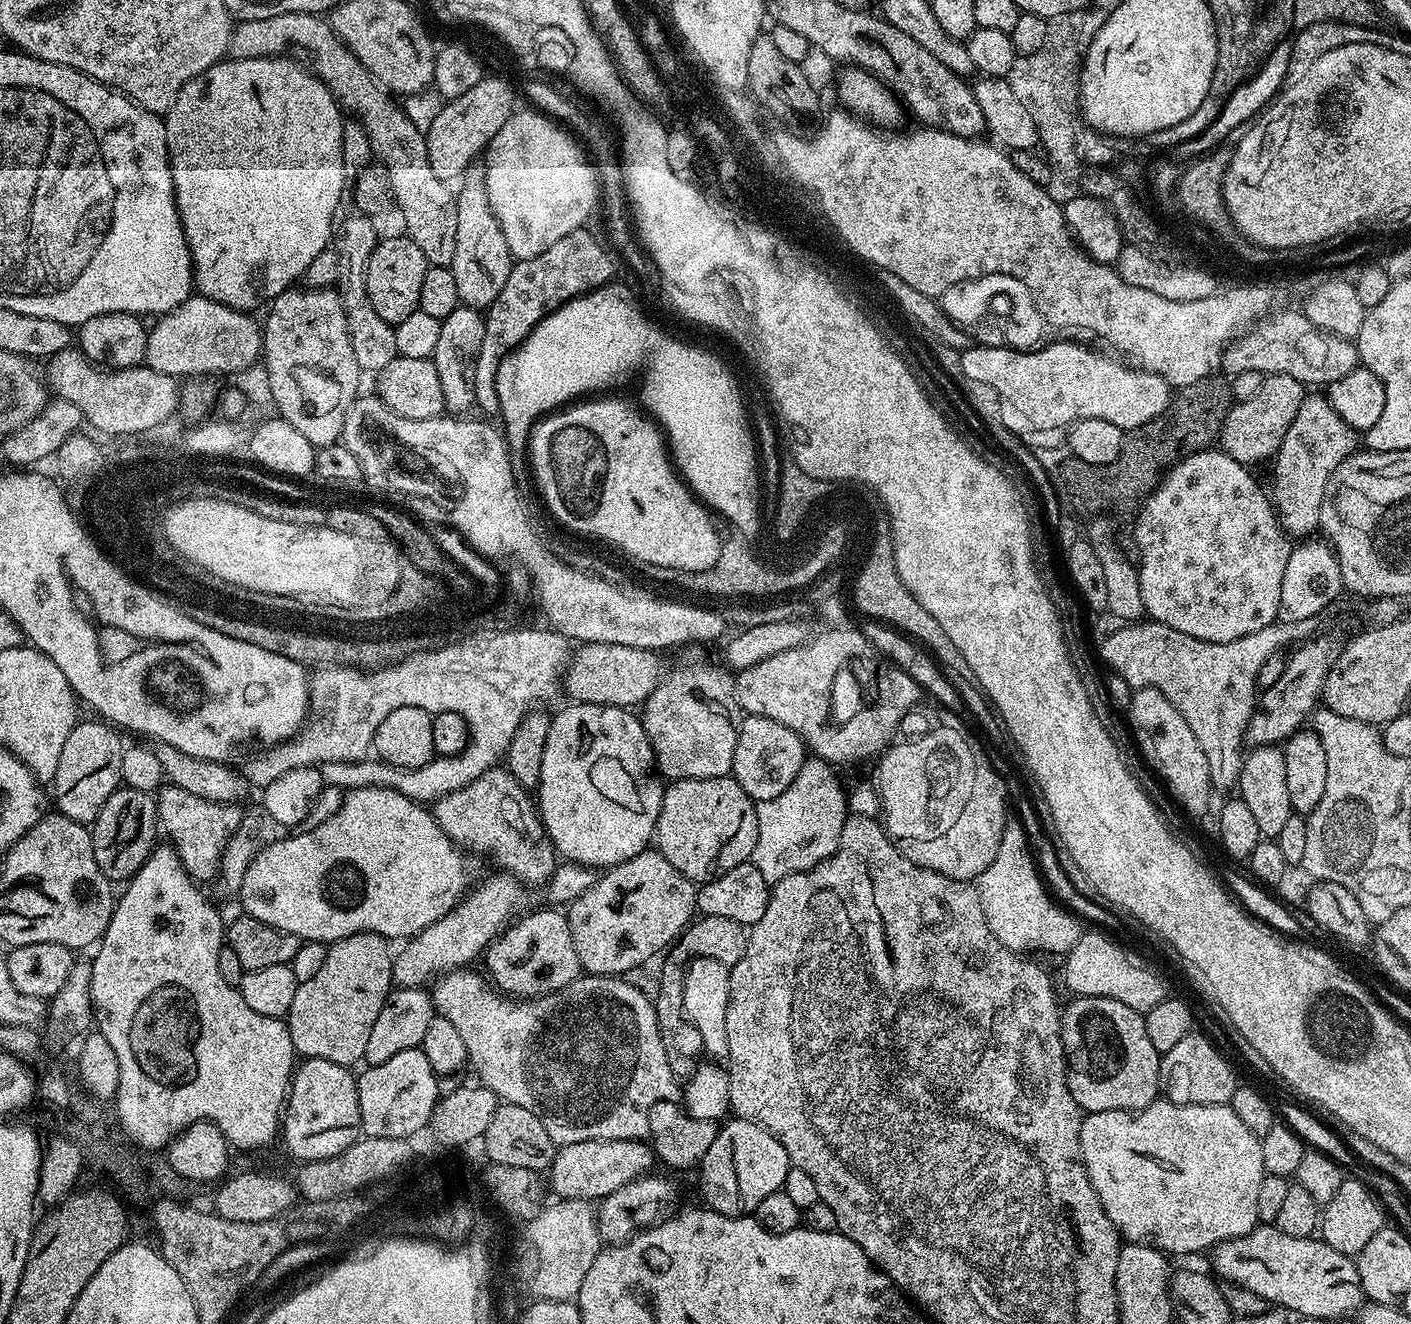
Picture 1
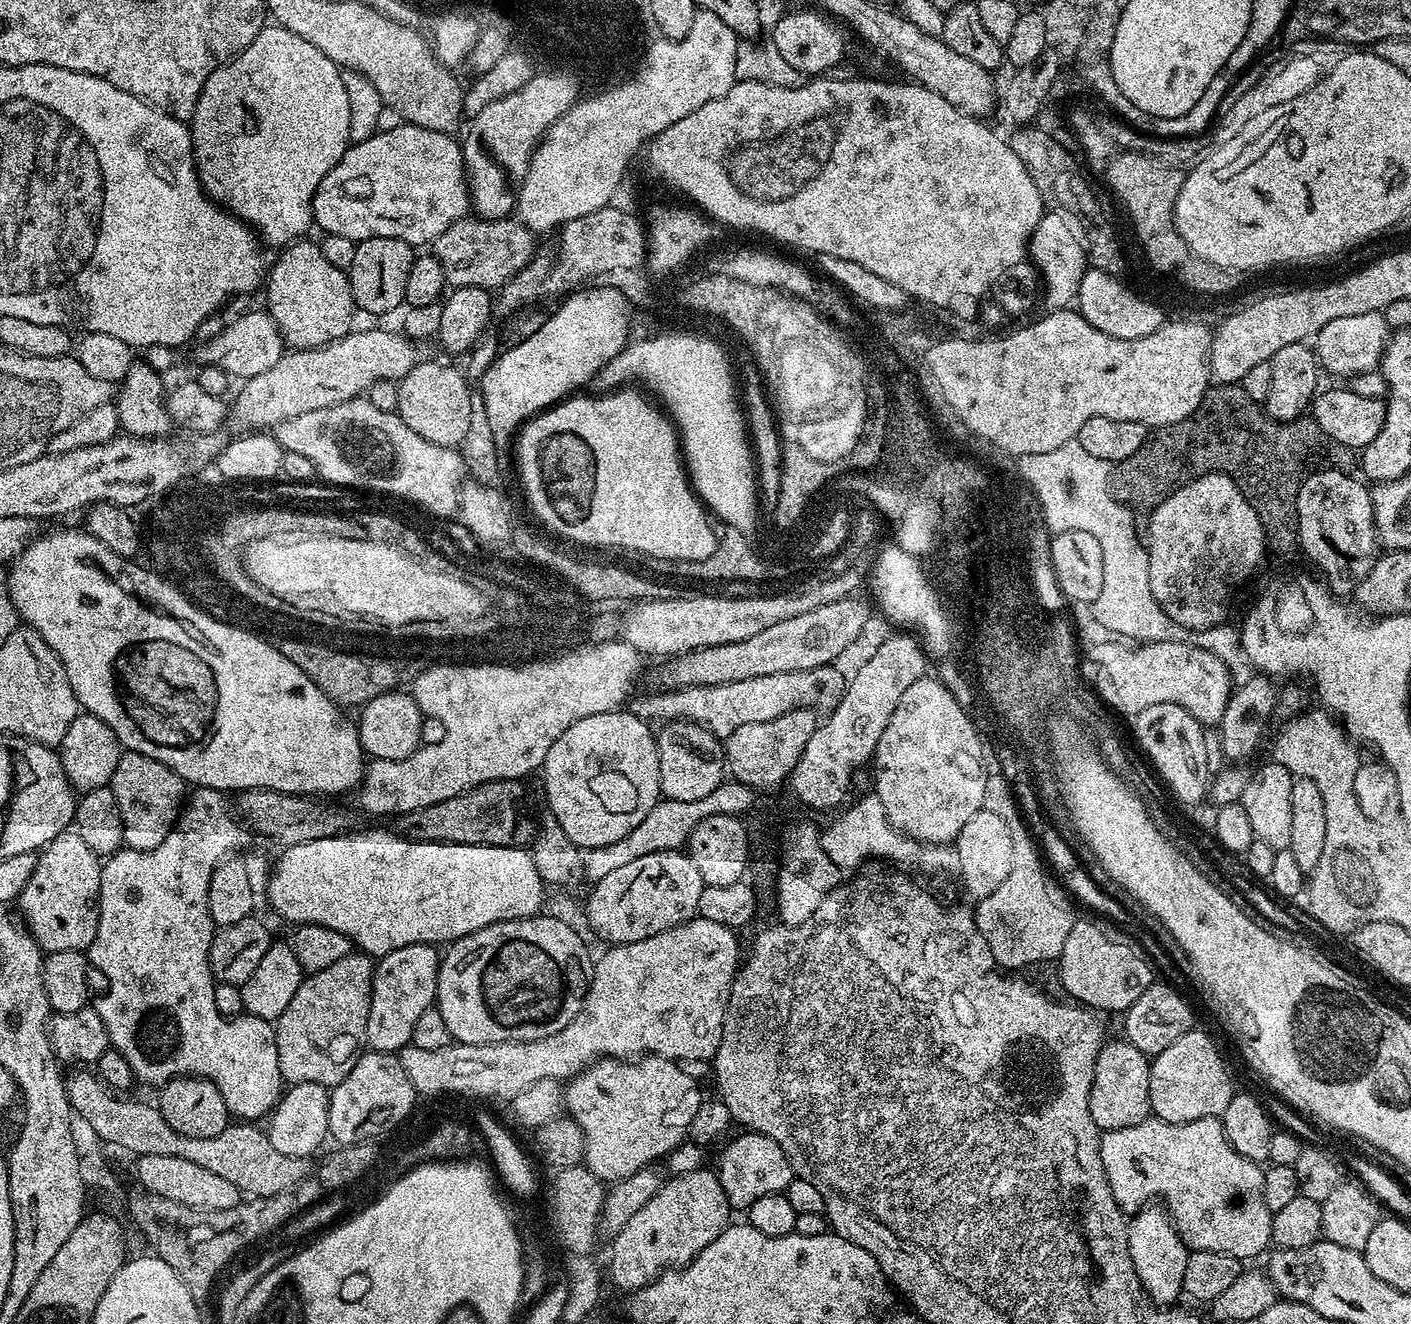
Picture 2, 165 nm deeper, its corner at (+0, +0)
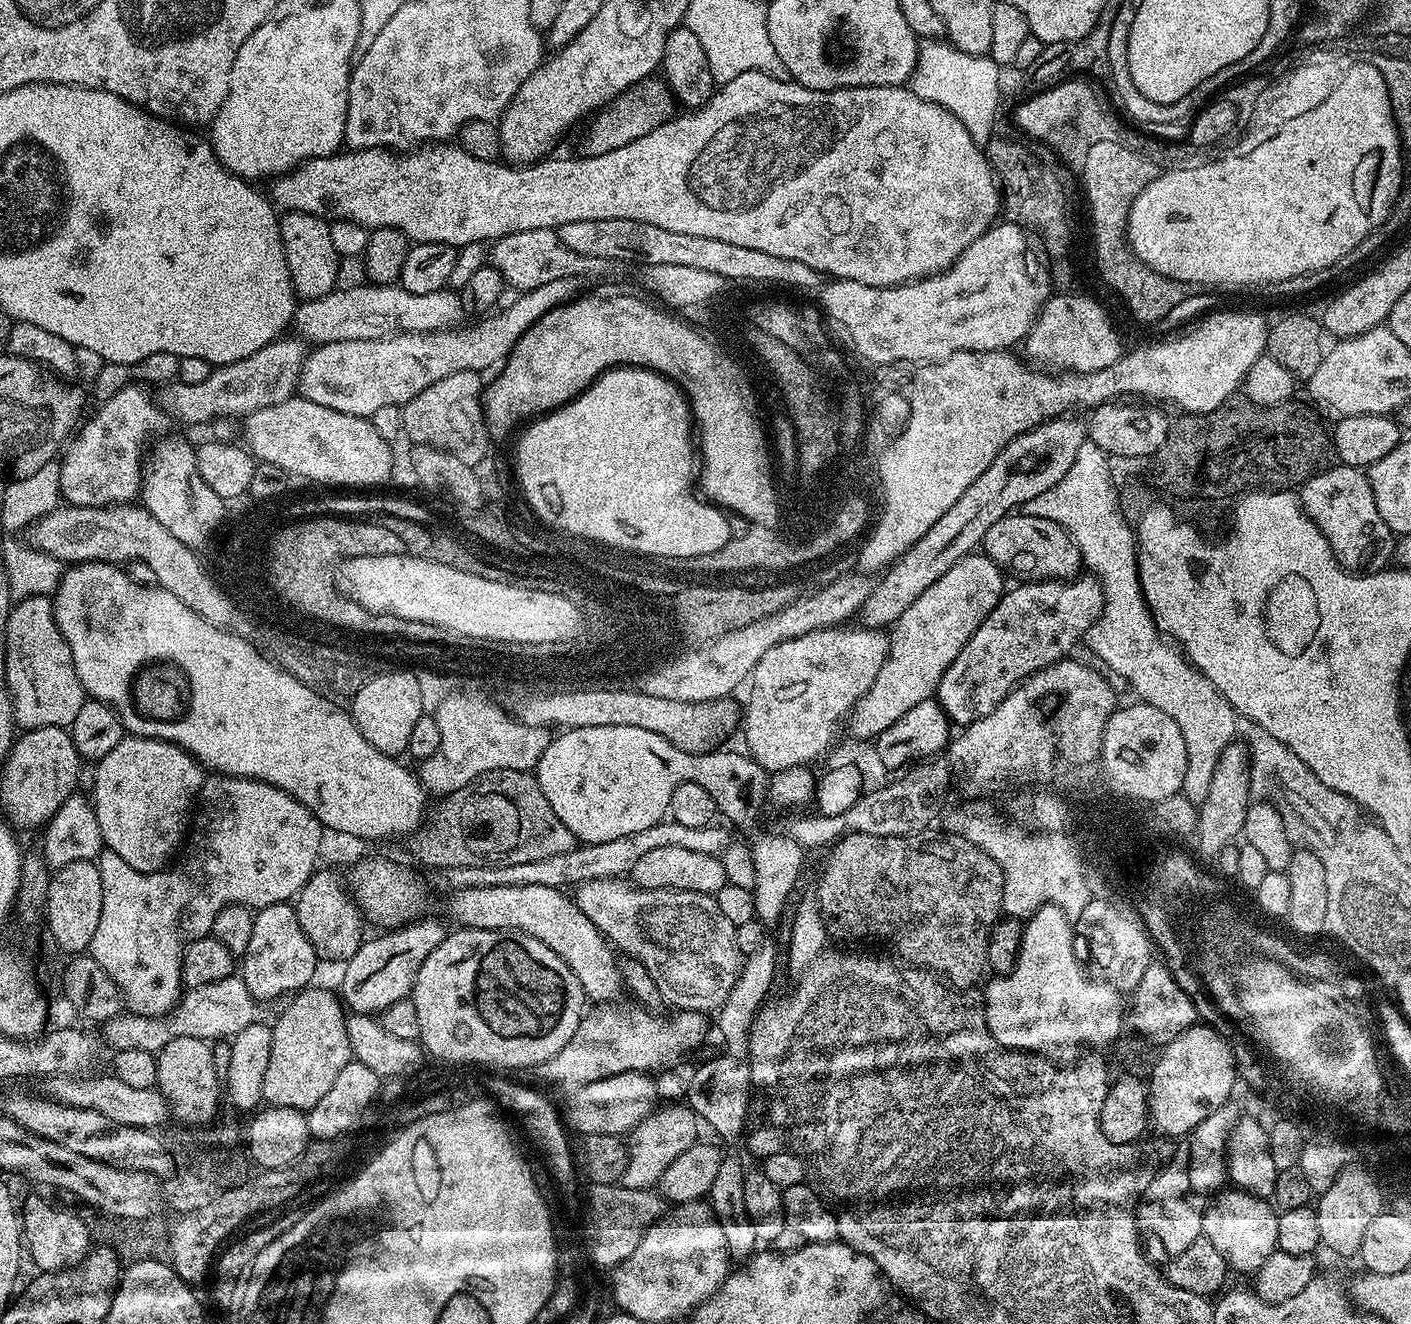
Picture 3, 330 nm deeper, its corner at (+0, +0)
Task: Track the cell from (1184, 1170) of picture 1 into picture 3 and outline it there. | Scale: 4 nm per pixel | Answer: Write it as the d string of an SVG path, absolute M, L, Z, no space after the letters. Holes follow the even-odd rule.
M1224 1190L1208 1205L1204 1215L1203 1239L1214 1242L1218 1254L1226 1258L1233 1273L1254 1274L1266 1262L1270 1253L1277 1251L1278 1212L1265 1197L1239 1190Z

